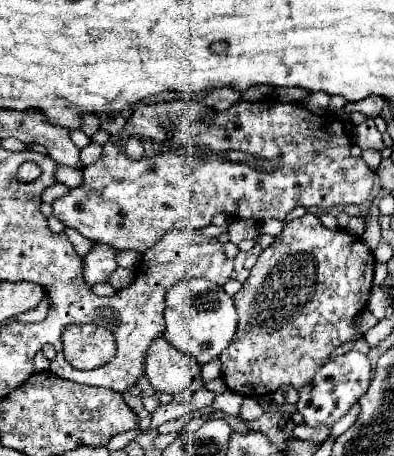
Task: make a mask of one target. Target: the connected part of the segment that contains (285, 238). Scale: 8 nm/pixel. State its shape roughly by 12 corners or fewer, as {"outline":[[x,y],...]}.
{"outline":[[310,212],[234,296],[242,396],[304,388],[362,338],[372,250]]}

